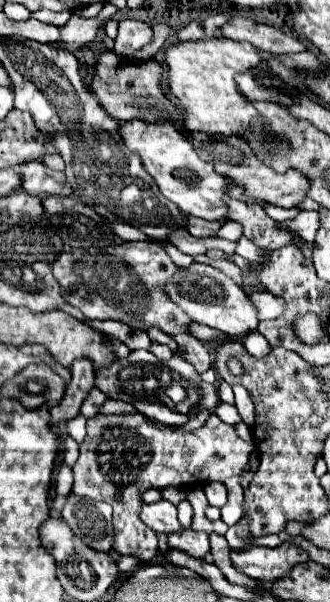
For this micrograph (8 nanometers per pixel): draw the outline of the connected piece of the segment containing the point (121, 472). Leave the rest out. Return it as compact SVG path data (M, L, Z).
M95 415L87 419L87 437L79 445L79 459L73 465L75 485L73 493L105 501L113 507L113 551L121 555L133 555L141 563L149 563L157 555L157 533L147 525L141 525L137 513L141 511L141 495L151 487L191 487L207 481L225 481L233 475L241 475L243 467L253 453L253 443L243 441L235 429L223 423L217 415L209 415L207 423L195 431L183 431L181 427L159 429L143 415Z

